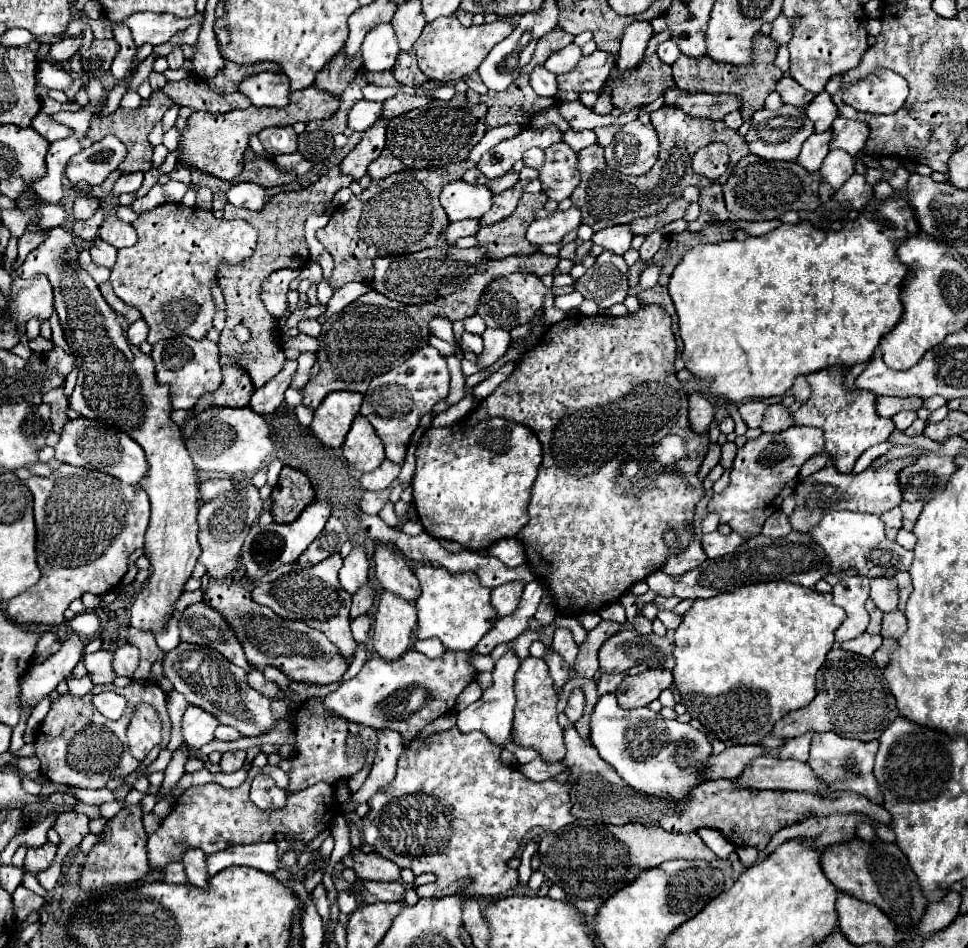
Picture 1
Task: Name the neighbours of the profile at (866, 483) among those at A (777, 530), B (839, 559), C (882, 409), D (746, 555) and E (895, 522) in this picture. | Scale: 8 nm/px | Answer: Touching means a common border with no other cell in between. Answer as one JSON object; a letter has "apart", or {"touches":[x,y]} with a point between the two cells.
{"A":{"touches":[790,523]},"B":{"touches":[843,509]},"C":"apart","D":{"touches":[800,531]},"E":{"touches":[889,510]}}

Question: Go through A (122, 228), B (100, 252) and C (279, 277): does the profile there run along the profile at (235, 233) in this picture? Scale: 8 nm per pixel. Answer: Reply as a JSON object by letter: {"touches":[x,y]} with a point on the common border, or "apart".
{"A":{"touches":[135,241]},"B":{"touches":[115,259]},"C":"apart"}

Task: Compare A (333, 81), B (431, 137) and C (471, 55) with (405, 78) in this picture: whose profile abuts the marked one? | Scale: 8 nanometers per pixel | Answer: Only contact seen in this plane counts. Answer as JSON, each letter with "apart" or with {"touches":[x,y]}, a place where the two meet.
{"A":"apart","B":"apart","C":{"touches":[419,65]}}

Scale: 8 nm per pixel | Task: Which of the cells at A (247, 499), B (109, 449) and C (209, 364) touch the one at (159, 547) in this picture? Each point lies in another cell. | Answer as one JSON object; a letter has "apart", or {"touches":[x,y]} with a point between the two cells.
{"A":{"touches":[197,534]},"B":{"touches":[128,435]},"C":{"touches":[161,383]}}

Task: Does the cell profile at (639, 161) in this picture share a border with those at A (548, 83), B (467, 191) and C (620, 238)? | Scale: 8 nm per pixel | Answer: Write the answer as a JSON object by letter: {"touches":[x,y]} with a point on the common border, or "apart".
{"A":"apart","B":"apart","C":"apart"}

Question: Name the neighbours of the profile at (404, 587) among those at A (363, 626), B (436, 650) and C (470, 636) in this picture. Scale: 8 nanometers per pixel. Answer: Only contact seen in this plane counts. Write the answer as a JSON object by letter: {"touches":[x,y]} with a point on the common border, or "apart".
{"A":"apart","B":"apart","C":{"touches":[419,583]}}

